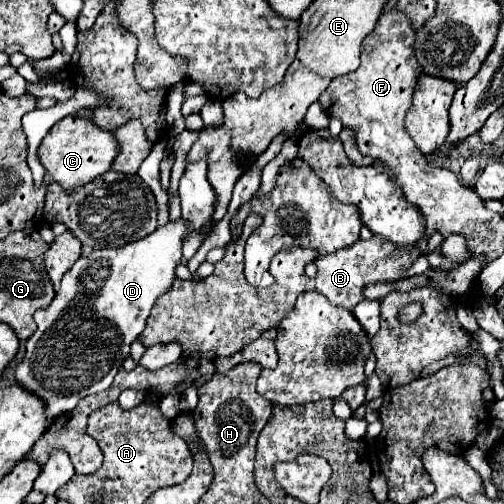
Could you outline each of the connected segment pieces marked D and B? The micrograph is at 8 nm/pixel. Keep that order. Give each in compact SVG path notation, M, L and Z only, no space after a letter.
M180 218L178 222L168 222L138 242L122 248L102 248L86 258L76 260L72 270L64 274L62 288L50 306L34 314L38 328L26 340L26 354L24 360L14 368L14 378L22 388L34 392L34 396L46 404L48 426L60 414L74 410L82 398L110 388L114 376L122 368L122 362L130 356L130 344L142 334L156 298L172 286L176 278L174 270L182 258L182 238L188 232L192 230L186 228L184 220Z
M374 234L370 240L358 240L350 248L340 248L338 252L320 256L316 290L322 292L332 304L352 310L358 302L364 300L364 294L362 294L364 284L376 282L376 280L386 280L386 282L398 280L402 272L408 270L418 256L420 252L414 250L414 246L398 248L396 244L390 244L390 240L386 240L384 236Z

